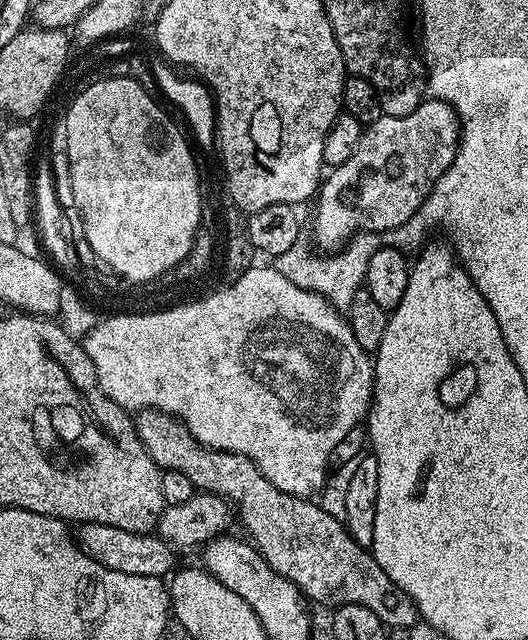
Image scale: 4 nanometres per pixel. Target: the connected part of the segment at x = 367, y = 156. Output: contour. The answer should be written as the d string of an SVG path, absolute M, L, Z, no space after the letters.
M431 96L428 100L420 101L419 107L413 112L409 112L409 116L389 116L380 113L379 118L375 122L366 123L361 140L357 140L357 148L353 148L353 156L349 156L349 160L345 160L345 164L334 167L322 179L321 185L317 191L317 201L315 206L315 242L319 248L339 248L351 241L356 234L364 232L382 232L384 230L396 230L401 224L405 224L417 213L421 208L421 204L431 195L431 190L437 184L437 180L441 180L443 173L449 168L449 164L453 164L455 152L459 147L459 117L455 115L455 110L448 102L444 102L442 97Z

